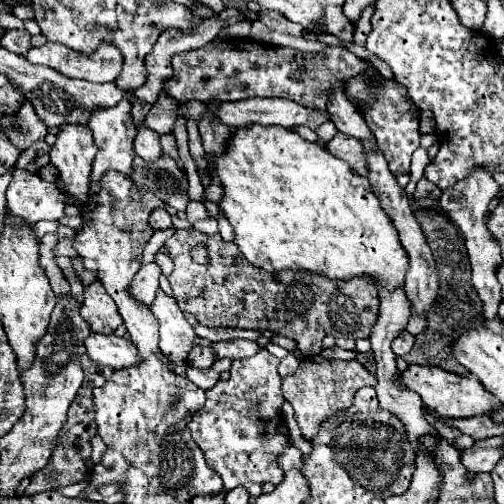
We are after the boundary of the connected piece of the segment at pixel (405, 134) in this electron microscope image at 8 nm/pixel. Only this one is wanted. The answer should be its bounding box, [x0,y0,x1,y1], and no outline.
[363,78,419,176]

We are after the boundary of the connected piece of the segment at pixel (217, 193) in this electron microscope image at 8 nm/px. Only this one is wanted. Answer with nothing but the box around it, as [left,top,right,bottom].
[201,182,223,204]

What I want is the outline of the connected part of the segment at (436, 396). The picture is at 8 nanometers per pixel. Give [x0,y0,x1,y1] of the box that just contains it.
[397,366,499,418]

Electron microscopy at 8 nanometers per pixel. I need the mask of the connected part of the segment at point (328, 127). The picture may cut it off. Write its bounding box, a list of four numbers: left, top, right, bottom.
[317,122,337,144]

